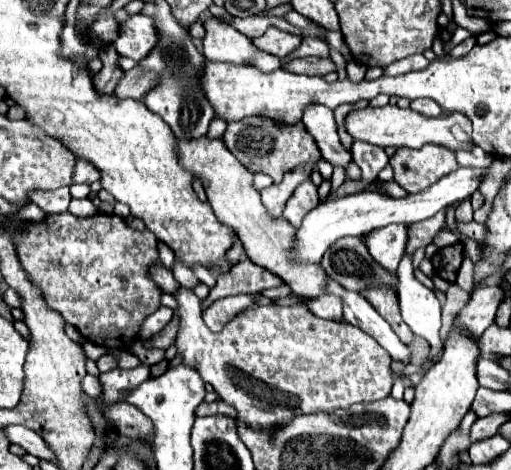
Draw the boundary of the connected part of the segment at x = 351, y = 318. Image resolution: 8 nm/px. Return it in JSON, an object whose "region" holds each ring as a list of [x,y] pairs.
{"region":[[[329,279],[329,293],[337,293],[343,297],[343,311],[347,315],[347,321],[355,327],[369,333],[389,355],[393,361],[401,361],[403,365],[409,365],[411,351],[407,345],[399,341],[399,337],[393,333],[389,323],[379,317],[379,313],[359,295],[353,291],[345,291],[337,281]]]}

